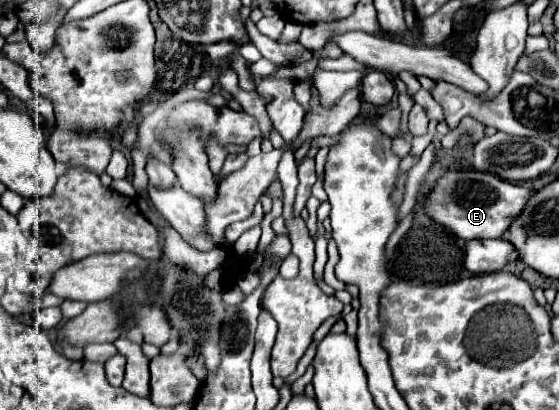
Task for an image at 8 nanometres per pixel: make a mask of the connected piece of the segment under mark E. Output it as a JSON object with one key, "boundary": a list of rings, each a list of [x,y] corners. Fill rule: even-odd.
{"boundary":[[[452,171],[436,181],[426,203],[426,211],[434,215],[436,223],[452,229],[462,239],[494,239],[508,231],[510,223],[522,213],[532,195],[532,189],[512,185],[484,171]]]}

